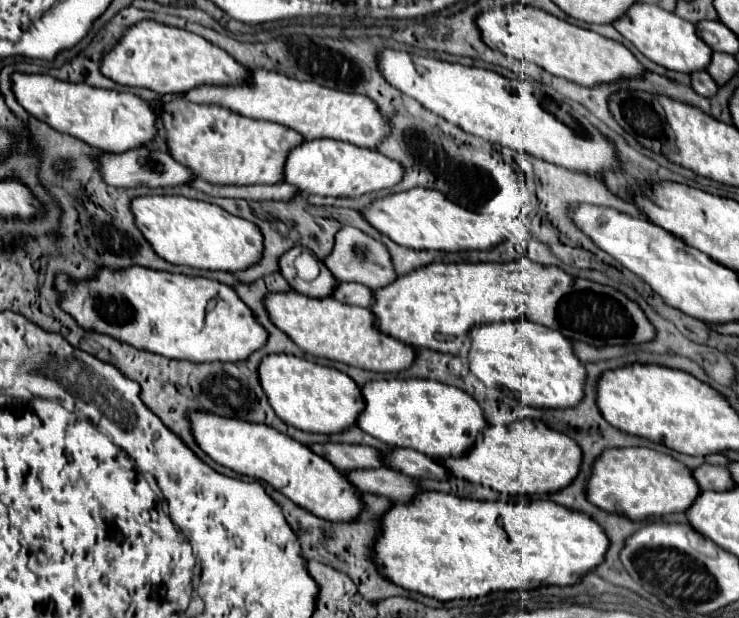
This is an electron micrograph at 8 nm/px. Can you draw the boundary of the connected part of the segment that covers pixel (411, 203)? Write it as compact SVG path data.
M411 188L401 194L381 196L361 210L361 214L379 234L411 250L489 250L507 234L497 218L469 212L429 188Z

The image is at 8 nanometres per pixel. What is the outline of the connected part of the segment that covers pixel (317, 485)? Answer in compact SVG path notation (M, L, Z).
M189 412L189 422L195 442L211 460L239 474L271 484L299 508L305 508L315 516L333 522L355 520L355 516L361 512L361 500L357 492L349 488L345 480L341 480L341 472L337 472L327 460L321 460L321 456L309 452L305 444L289 438L287 434L281 434L279 430L265 424L207 412Z

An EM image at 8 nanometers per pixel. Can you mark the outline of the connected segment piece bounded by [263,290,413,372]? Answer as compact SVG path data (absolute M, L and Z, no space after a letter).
M293 290L271 292L265 296L263 304L271 322L291 340L295 340L299 348L313 356L337 360L371 372L399 372L409 368L413 362L413 348L405 348L405 344L399 340L389 340L387 336L381 336L377 328L373 328L373 316L369 316L369 308L341 304L331 296L309 298Z

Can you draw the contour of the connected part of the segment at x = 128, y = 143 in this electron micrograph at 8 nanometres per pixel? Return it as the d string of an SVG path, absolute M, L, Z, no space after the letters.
M13 74L11 90L17 102L37 120L87 142L103 152L127 152L155 136L155 116L147 102L129 92L111 92L89 84L63 82L47 74Z

